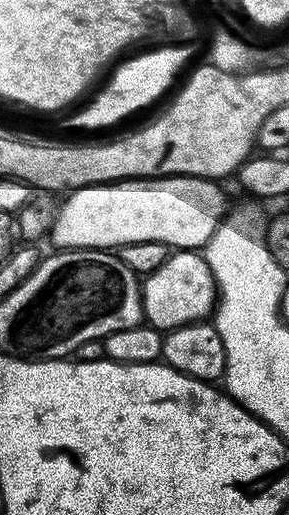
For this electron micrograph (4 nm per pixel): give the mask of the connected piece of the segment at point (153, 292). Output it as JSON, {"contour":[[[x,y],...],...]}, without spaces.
{"contour":[[[176,251],[171,255],[142,281],[144,321],[161,331],[203,322],[218,301],[216,281],[204,256],[196,251]]]}

